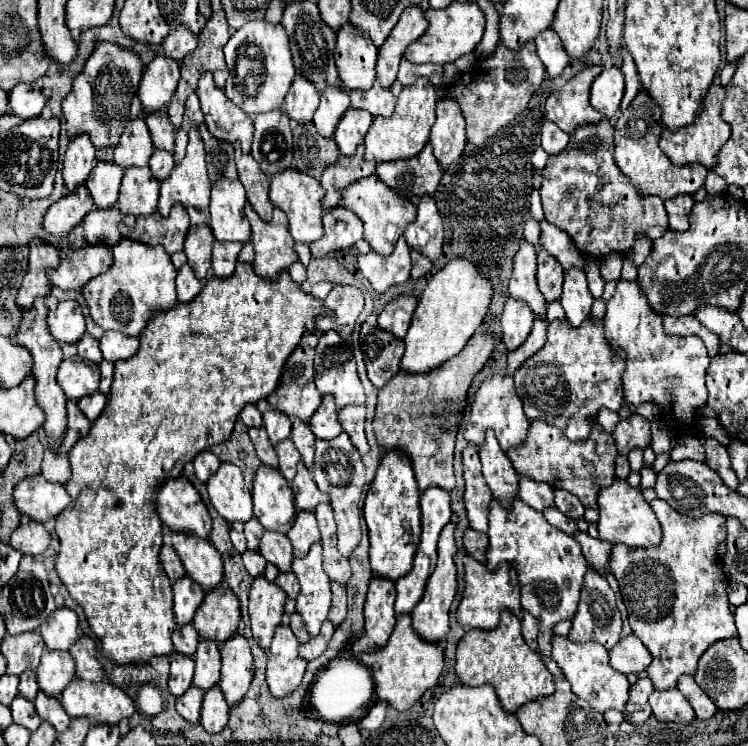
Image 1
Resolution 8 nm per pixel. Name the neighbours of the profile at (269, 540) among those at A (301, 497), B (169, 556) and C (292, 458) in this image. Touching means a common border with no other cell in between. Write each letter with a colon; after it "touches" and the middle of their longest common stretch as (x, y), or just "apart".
A: apart
B: apart
C: apart

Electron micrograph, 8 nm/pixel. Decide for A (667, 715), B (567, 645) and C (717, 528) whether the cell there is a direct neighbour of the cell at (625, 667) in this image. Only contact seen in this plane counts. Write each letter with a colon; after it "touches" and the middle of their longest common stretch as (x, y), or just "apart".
A: apart
B: touches (612, 667)
C: touches (646, 648)

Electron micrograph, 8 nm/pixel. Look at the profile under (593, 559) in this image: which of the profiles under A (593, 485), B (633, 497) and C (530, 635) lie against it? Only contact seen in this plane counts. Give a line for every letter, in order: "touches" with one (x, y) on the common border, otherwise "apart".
A: apart
B: touches (605, 540)
C: apart

